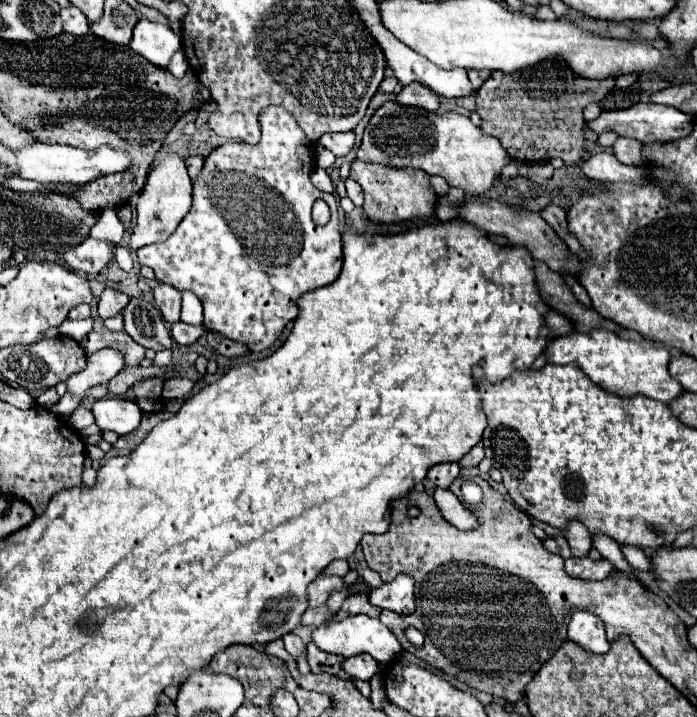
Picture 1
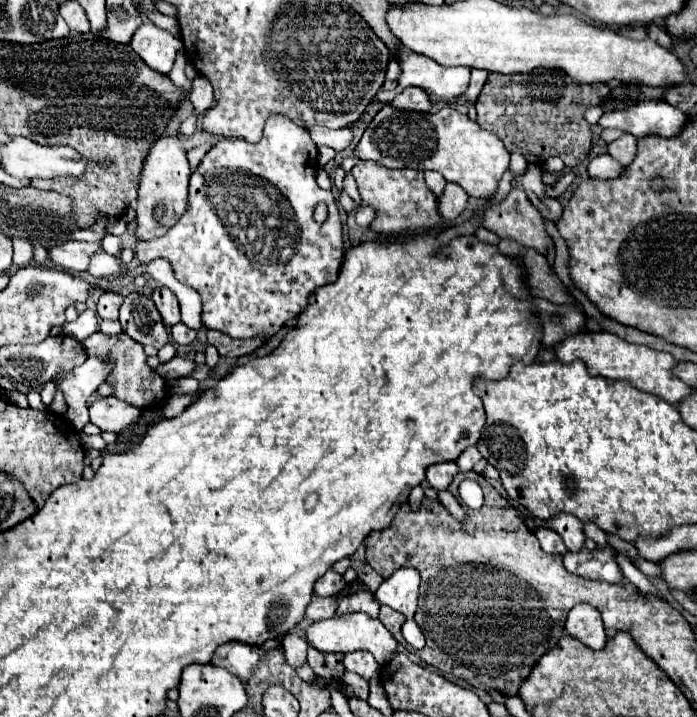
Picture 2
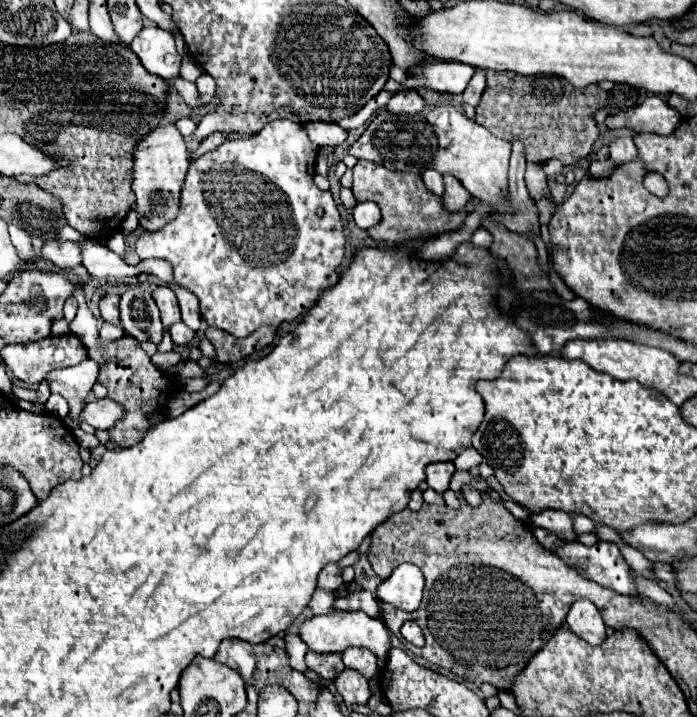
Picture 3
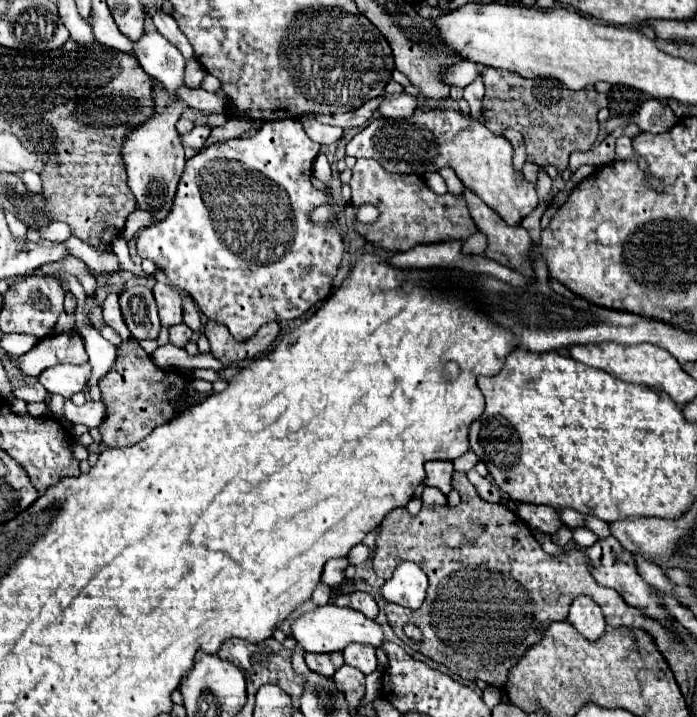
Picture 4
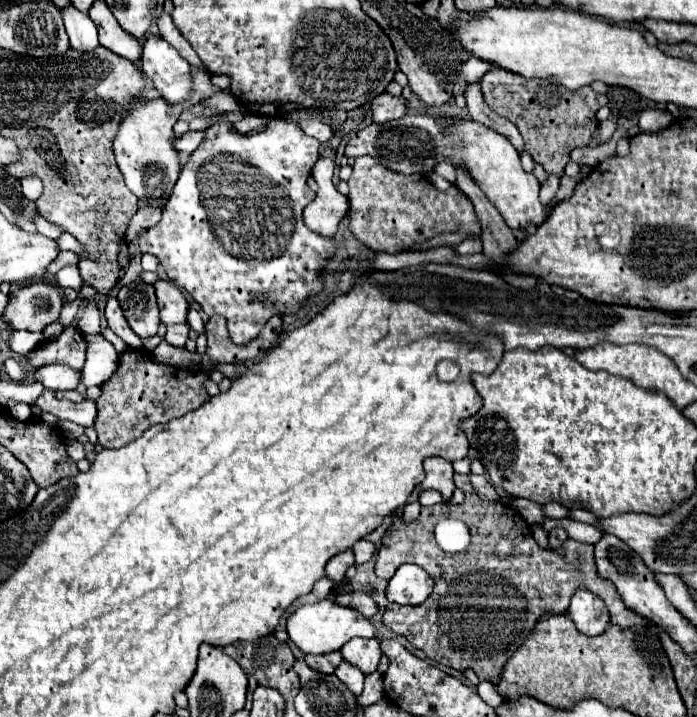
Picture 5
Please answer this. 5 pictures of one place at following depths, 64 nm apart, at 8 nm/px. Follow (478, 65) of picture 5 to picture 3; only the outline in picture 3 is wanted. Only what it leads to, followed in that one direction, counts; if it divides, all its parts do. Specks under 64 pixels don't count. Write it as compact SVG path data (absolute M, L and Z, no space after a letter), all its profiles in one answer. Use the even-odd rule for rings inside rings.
M428 62L408 74L402 88L430 88L436 92L458 94L464 92L474 72L476 70L470 64L462 62Z

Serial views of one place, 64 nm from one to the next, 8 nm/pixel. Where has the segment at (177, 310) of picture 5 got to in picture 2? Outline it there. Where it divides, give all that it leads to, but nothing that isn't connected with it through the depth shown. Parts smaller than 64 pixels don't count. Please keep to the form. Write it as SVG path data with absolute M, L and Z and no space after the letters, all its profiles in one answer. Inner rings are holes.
M156 288L152 292L152 300L154 300L154 304L156 304L166 326L174 326L176 322L180 322L178 300L170 288Z

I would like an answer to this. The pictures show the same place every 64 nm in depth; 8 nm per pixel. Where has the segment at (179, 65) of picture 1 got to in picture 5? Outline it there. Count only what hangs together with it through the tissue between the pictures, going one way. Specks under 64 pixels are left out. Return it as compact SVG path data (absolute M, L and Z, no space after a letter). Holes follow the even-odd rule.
M224 90L222 94L212 96L212 98L204 100L202 104L204 104L204 106L210 106L210 108L214 108L214 110L218 110L218 112L234 112L234 110L240 108L240 102L232 96L230 90Z

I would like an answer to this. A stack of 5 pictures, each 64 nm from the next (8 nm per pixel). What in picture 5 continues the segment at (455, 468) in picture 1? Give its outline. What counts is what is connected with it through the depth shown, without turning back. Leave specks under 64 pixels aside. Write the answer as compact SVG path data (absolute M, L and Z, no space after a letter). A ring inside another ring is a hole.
M430 456L424 460L424 466L426 466L426 480L420 484L422 490L438 490L444 500L448 502L452 498L452 492L454 492L454 472L452 472L452 464L444 458L438 458L438 456Z

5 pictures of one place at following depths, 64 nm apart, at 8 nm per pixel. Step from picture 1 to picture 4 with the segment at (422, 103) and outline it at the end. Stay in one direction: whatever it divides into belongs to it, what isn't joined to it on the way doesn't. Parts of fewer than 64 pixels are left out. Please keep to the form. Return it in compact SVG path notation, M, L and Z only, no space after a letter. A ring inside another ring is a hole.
M384 94L378 106L378 114L382 118L406 118L416 110L416 98L412 94Z

